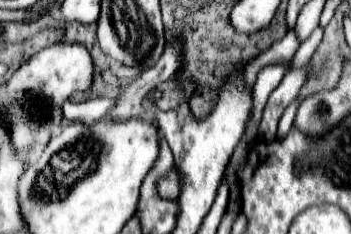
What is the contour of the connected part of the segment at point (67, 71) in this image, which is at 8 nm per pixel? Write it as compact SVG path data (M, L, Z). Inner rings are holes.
M56 43L52 47L42 49L28 63L24 63L22 75L26 75L26 79L30 79L30 87L34 87L34 91L42 91L42 95L50 95L50 99L54 99L54 111L58 111L58 107L62 107L62 103L72 93L88 91L92 87L94 65L92 65L92 57L90 57L86 45L82 45L82 43ZM70 51L74 51L74 61L70 57Z

